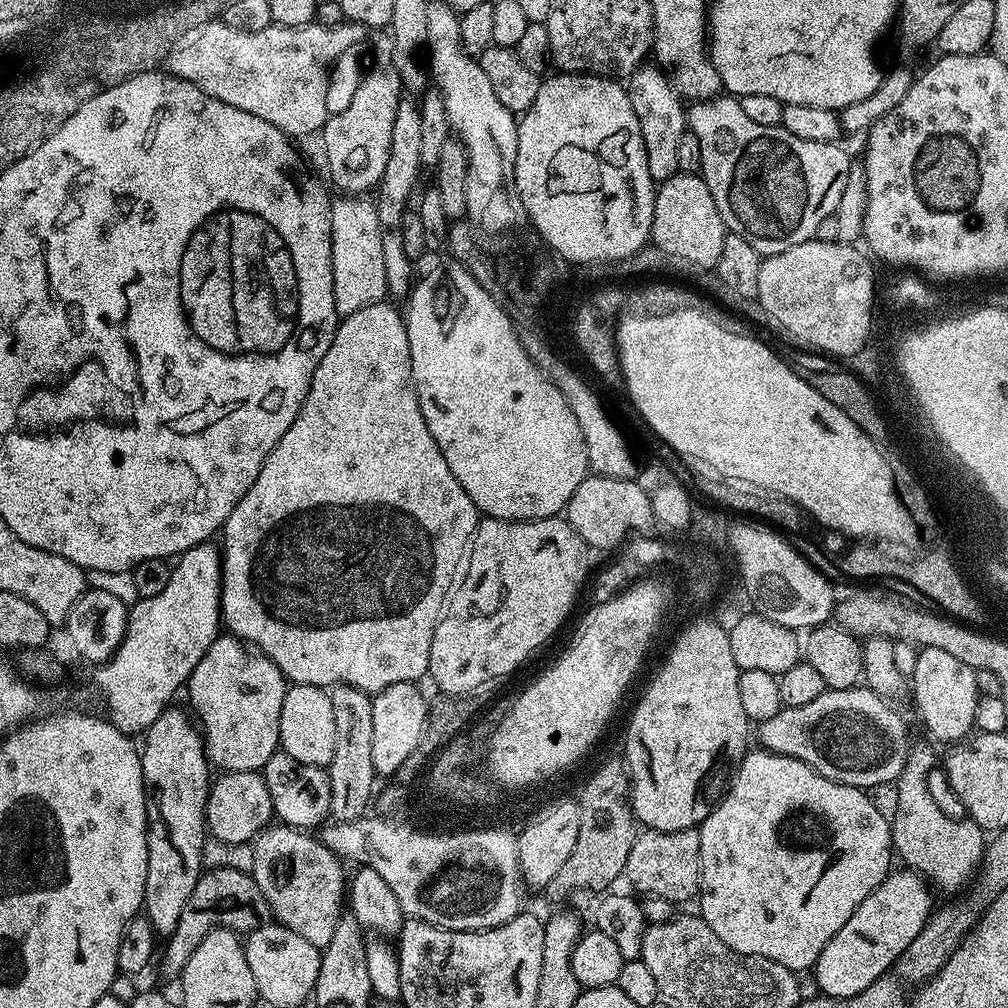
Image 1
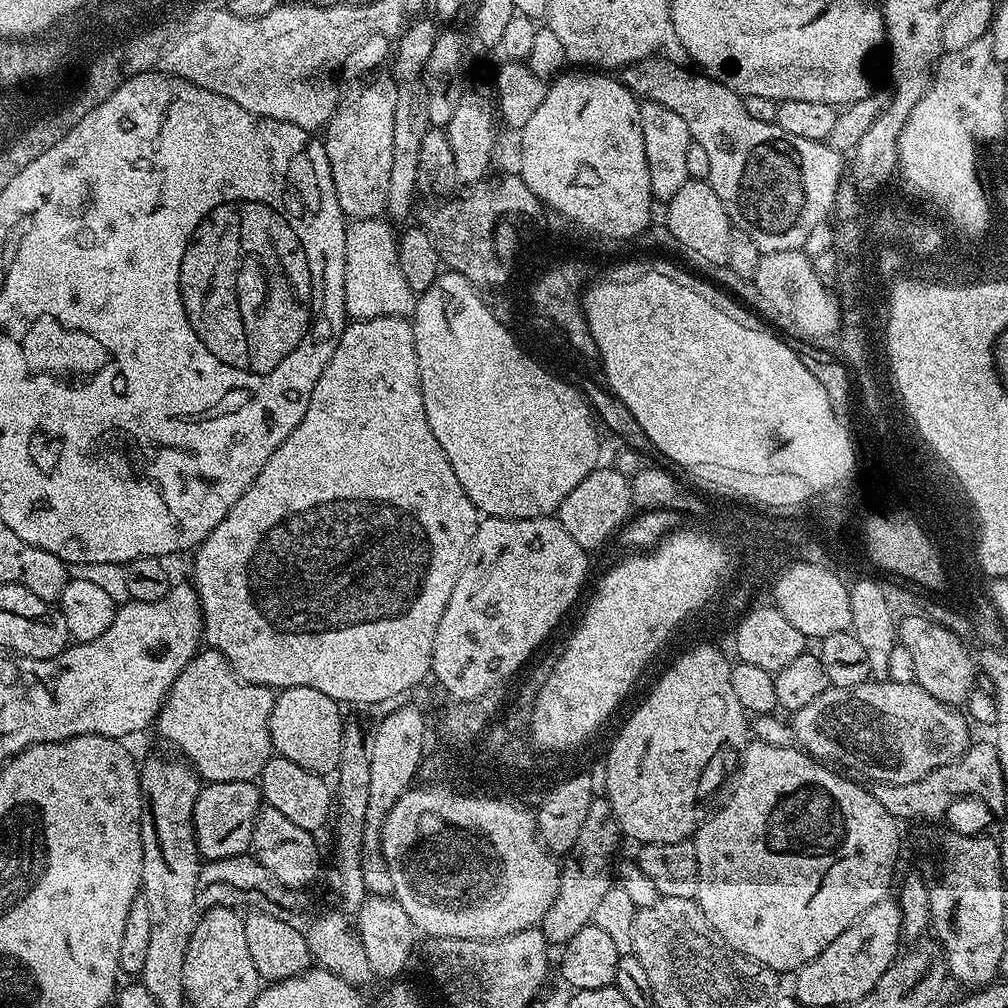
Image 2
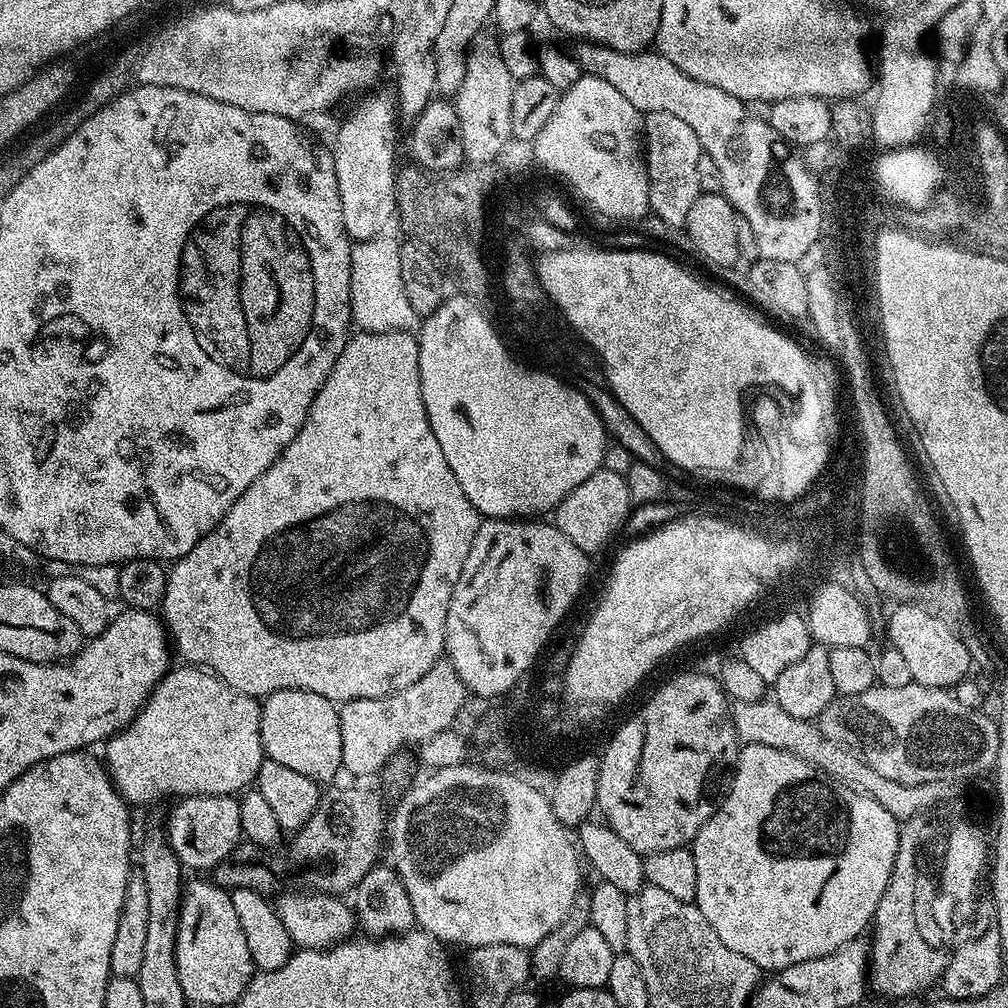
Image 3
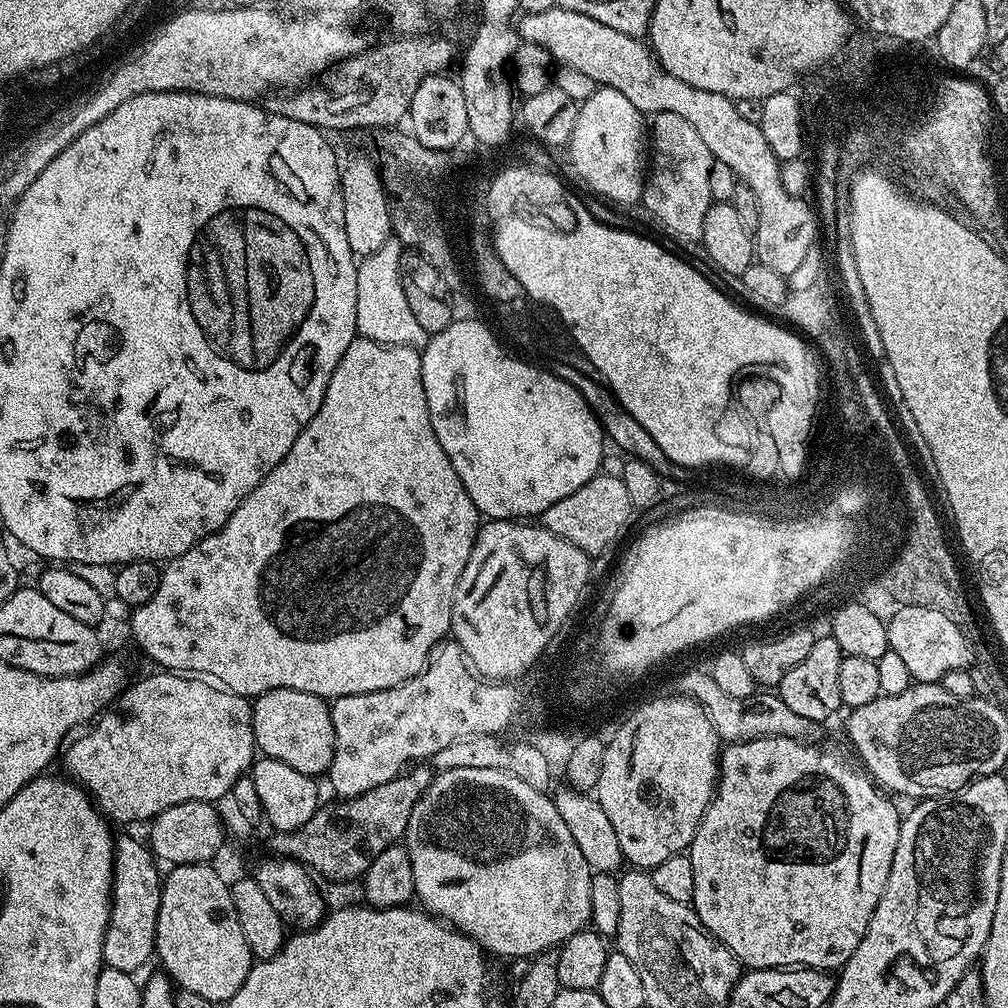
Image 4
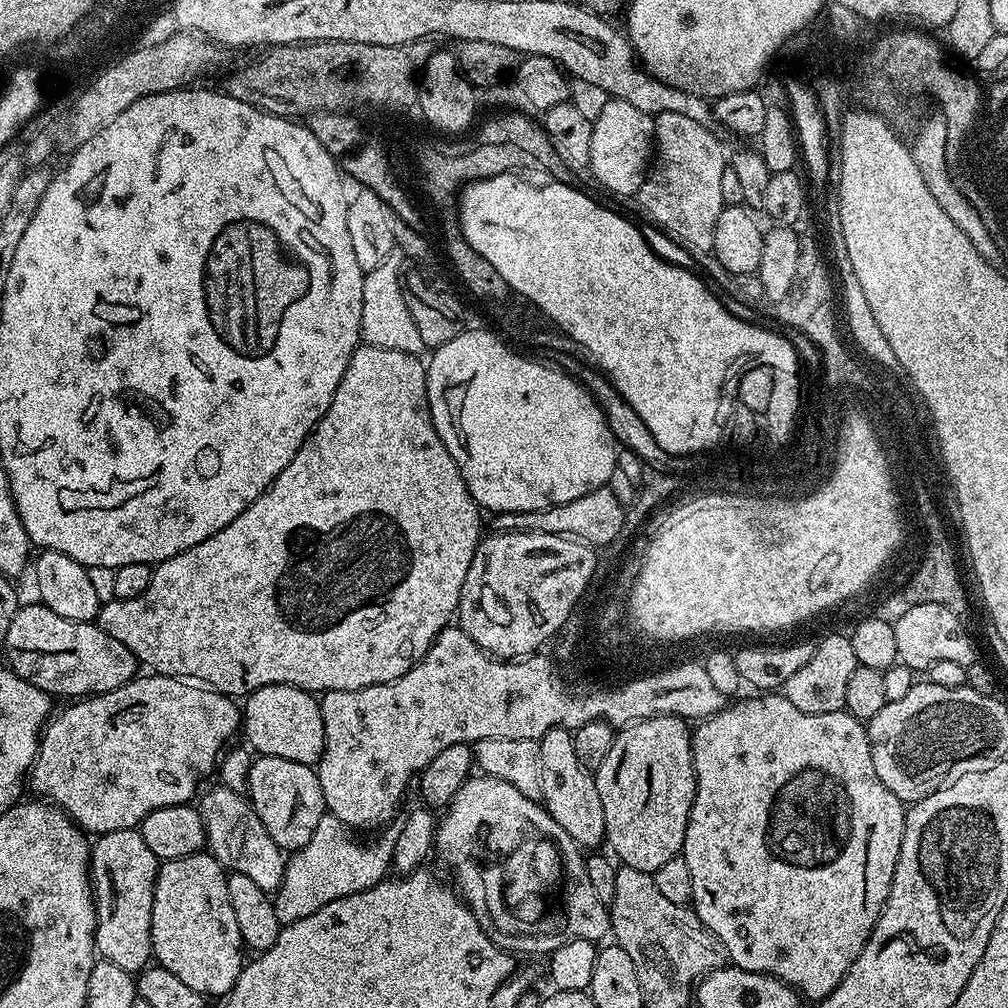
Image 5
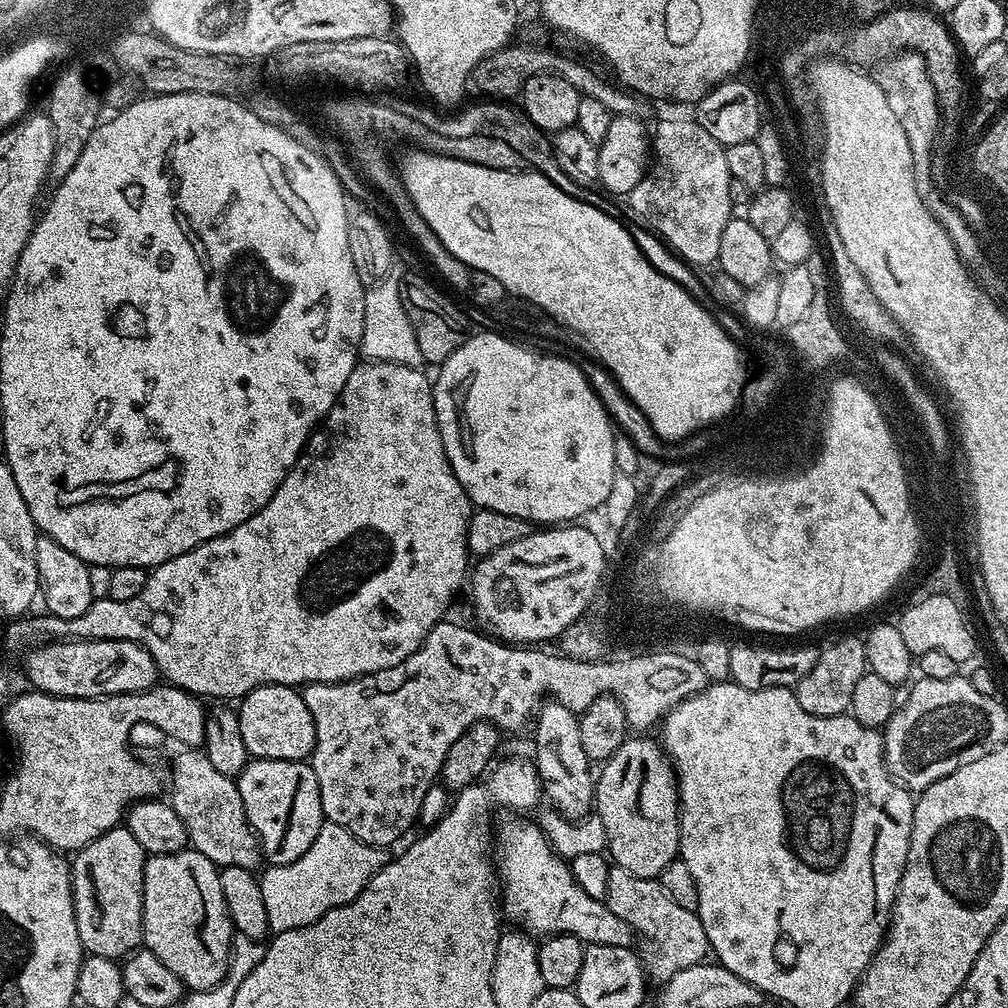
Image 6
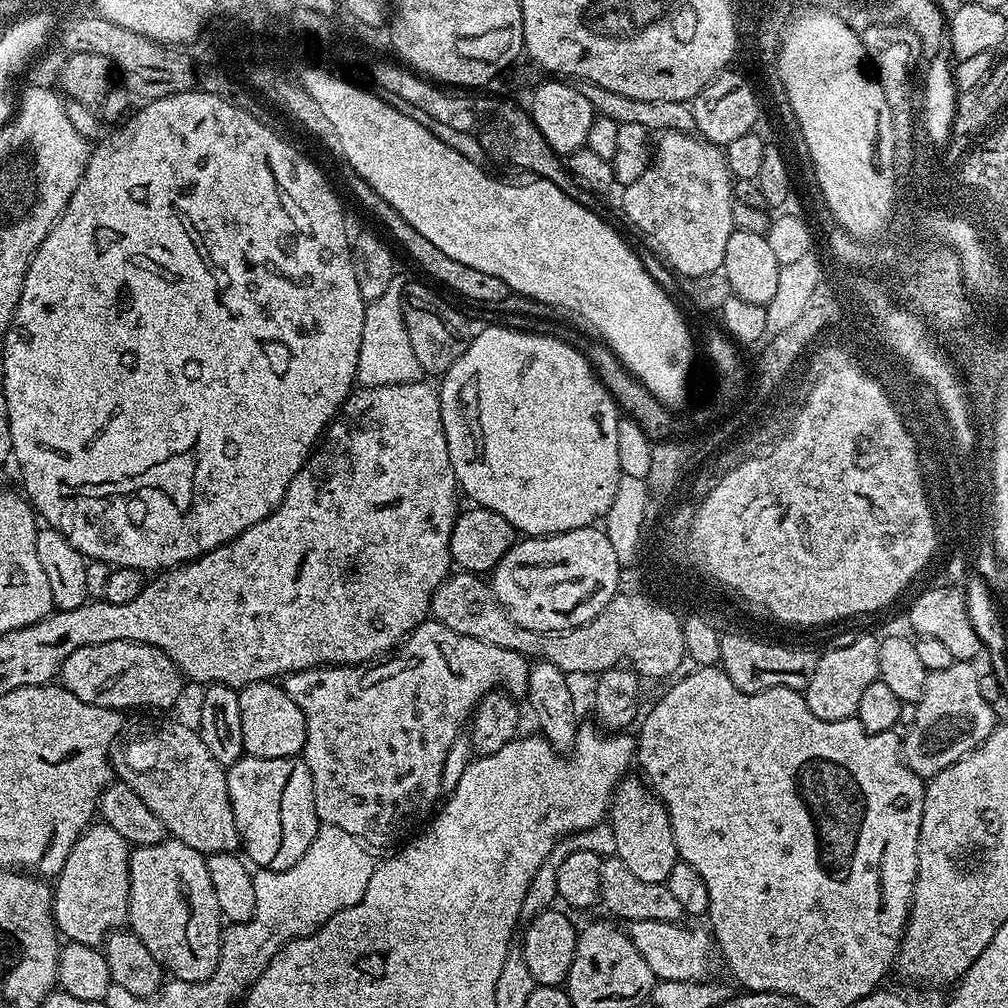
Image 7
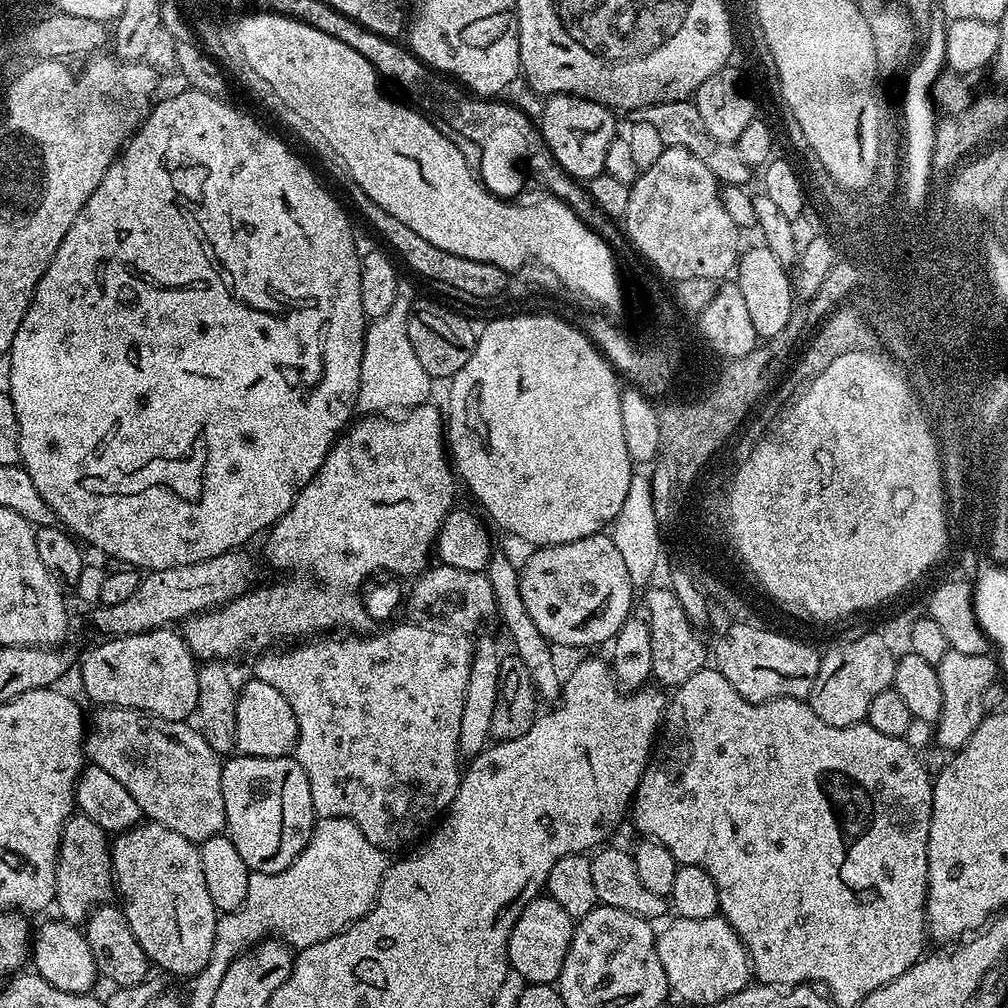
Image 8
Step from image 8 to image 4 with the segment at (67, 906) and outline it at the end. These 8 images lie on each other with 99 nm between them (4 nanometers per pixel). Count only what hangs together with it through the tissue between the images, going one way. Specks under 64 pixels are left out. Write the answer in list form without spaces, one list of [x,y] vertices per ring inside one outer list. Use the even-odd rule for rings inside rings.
[[[124,836],[121,840],[119,837],[115,841],[112,858],[112,909],[108,915],[108,925],[102,946],[102,954],[107,967],[114,970],[126,970],[133,974],[139,973],[139,968],[148,959],[153,959],[156,951],[156,927],[158,926],[158,906],[162,883],[161,865],[153,856],[151,847],[143,839],[140,840],[135,840],[132,836]]]

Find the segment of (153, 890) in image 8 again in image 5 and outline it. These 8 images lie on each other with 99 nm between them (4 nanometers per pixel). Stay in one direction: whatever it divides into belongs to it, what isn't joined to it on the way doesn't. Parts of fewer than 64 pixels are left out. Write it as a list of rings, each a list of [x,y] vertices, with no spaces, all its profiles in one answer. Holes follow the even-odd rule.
[[[207,851],[186,858],[165,860],[156,871],[154,910],[152,911],[152,955],[161,968],[170,970],[179,980],[198,990],[206,998],[227,997],[246,963],[244,940],[234,918],[234,906],[228,889],[226,869]]]

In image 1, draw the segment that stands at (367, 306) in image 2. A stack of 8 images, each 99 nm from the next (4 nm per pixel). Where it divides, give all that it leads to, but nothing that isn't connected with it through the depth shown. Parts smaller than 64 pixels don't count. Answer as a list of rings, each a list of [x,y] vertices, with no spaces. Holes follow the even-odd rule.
[[[340,194],[332,200],[330,226],[332,227],[332,269],[334,270],[334,306],[337,317],[343,318],[362,310],[362,306],[379,304],[388,296],[386,270],[382,263],[382,226],[378,222],[375,203],[356,194]]]

